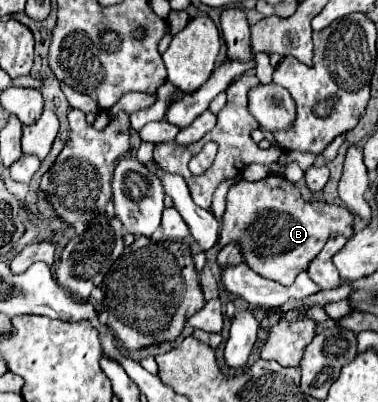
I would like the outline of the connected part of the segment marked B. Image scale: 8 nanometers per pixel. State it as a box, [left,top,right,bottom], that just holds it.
[218,173,352,285]

